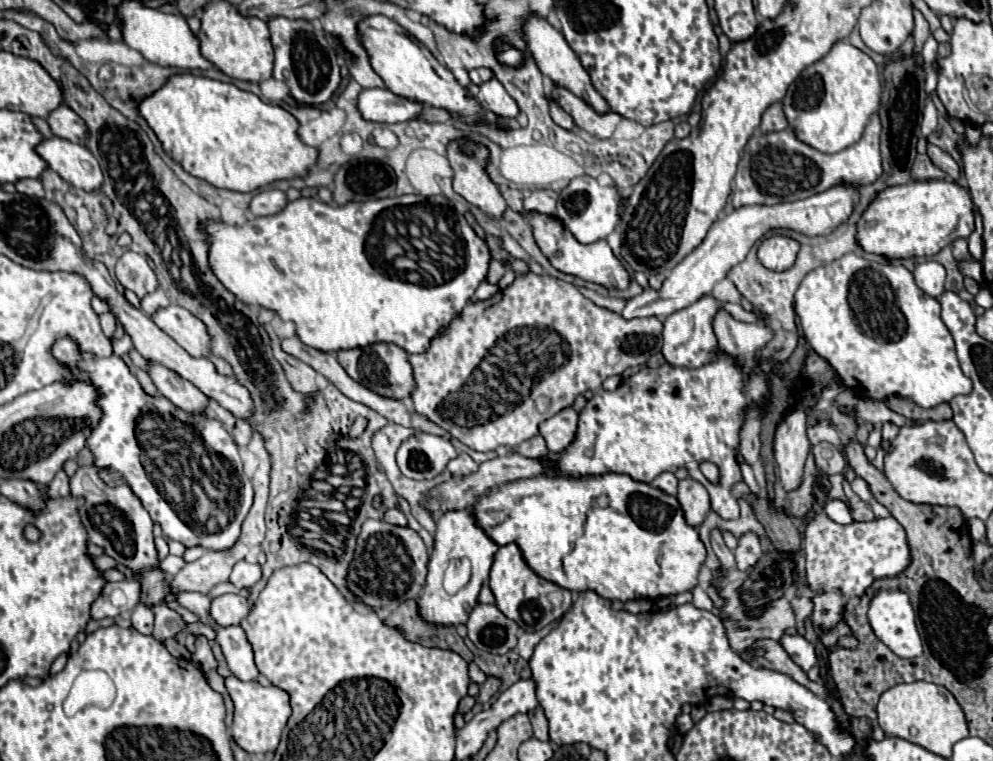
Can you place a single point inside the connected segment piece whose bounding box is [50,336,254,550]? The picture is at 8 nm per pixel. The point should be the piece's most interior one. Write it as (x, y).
(167, 456)

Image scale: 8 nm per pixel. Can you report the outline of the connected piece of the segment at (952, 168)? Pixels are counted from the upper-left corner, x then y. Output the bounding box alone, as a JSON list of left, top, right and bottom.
[928,144,960,182]

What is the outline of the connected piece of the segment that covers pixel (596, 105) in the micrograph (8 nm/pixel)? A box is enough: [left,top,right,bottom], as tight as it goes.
[526,18,610,114]

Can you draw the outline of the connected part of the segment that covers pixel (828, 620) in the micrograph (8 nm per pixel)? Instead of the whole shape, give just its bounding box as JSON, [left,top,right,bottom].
[804,514,910,630]

